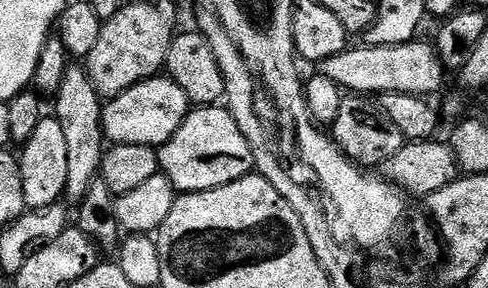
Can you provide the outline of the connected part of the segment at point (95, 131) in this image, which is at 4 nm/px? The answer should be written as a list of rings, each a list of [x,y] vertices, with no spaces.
[[[71,63],[67,66],[64,82],[61,83],[59,93],[54,96],[53,104],[55,104],[53,116],[61,123],[65,134],[65,144],[67,144],[67,178],[65,178],[63,197],[68,206],[77,207],[85,199],[89,187],[99,177],[99,168],[103,162],[105,152],[104,102],[93,87],[86,68],[79,63]]]

